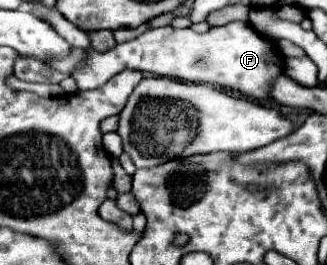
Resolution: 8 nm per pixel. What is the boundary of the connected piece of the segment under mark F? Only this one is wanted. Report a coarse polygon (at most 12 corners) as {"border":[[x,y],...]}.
{"border":[[249,23],[167,25],[105,53],[89,47],[79,91],[125,69],[219,85],[257,101],[281,73]]}

